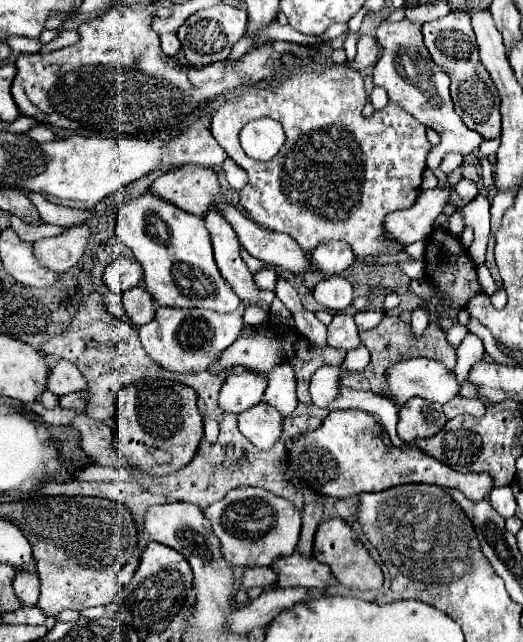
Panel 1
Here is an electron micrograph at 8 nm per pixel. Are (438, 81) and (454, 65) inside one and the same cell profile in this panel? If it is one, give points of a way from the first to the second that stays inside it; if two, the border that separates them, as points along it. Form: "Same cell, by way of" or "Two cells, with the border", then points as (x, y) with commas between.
Two cells, with the border (423, 41), (435, 63), (442, 70), (445, 70), (450, 77), (450, 94), (458, 116)

